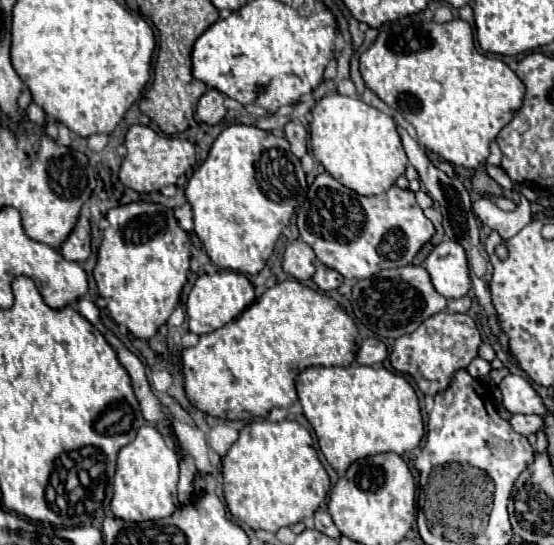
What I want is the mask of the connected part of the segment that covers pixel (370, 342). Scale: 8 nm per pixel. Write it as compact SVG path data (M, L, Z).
M366 338L362 342L362 346L358 348L358 354L356 354L356 362L358 364L366 364L366 366L372 366L372 364L380 364L384 358L386 358L386 346L378 340L378 338Z

